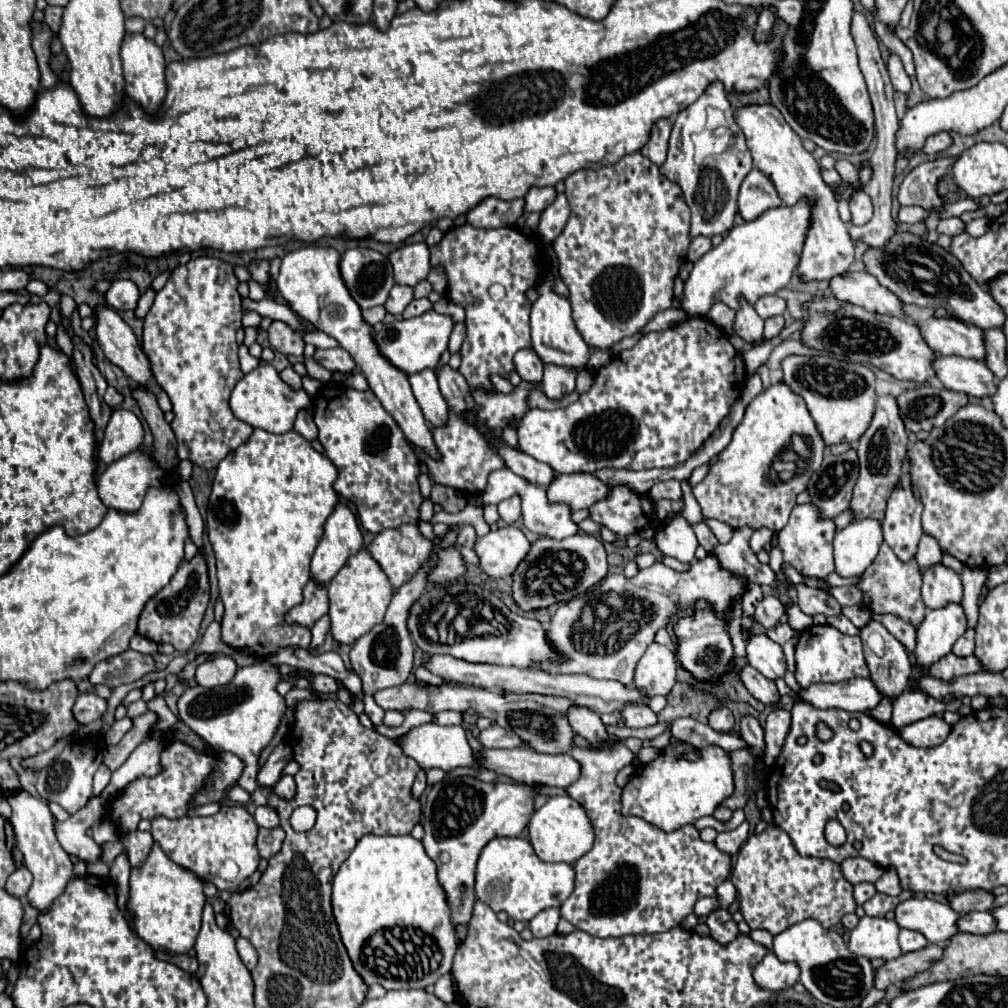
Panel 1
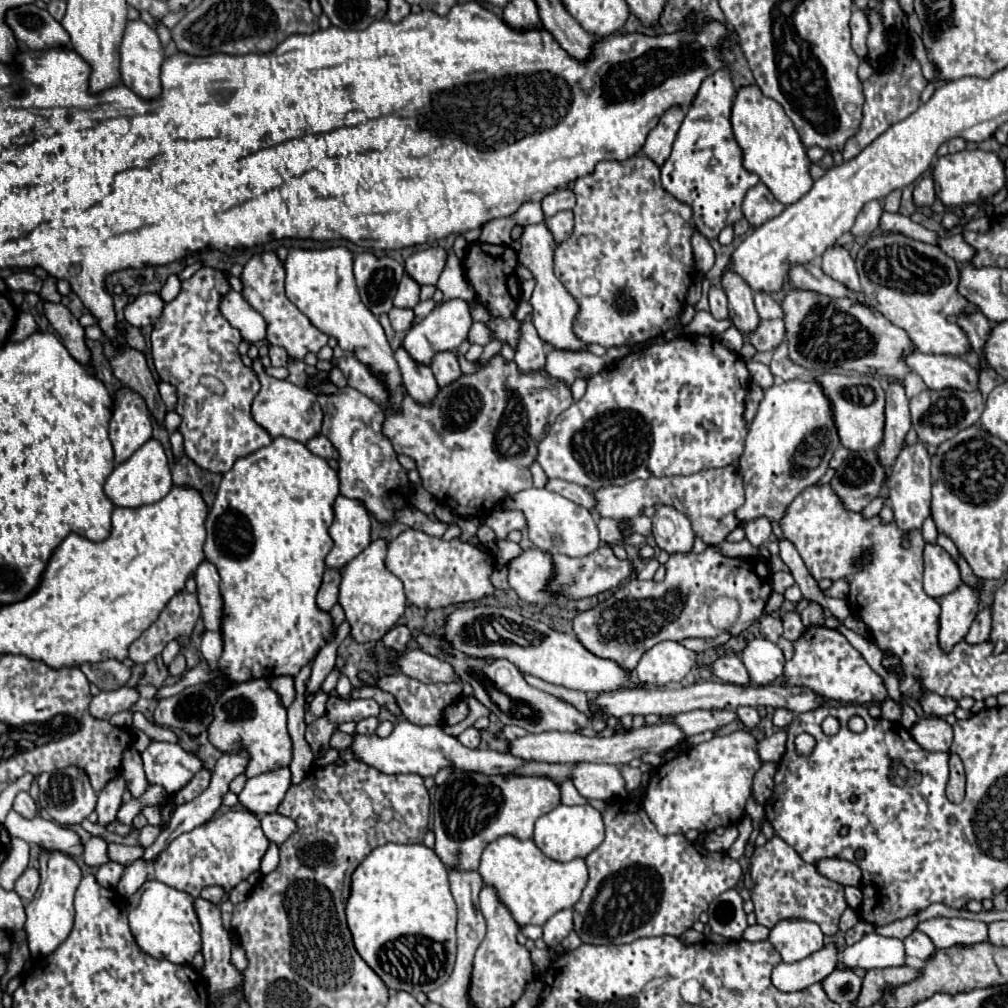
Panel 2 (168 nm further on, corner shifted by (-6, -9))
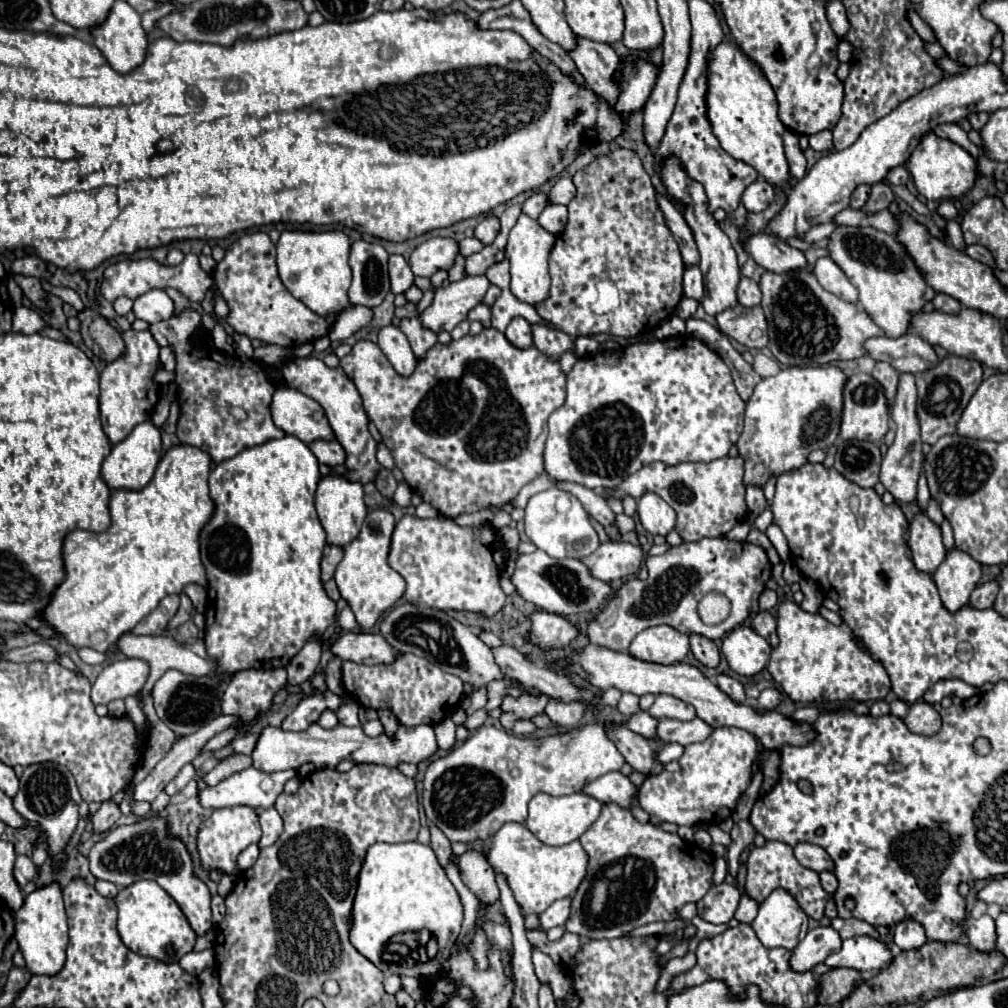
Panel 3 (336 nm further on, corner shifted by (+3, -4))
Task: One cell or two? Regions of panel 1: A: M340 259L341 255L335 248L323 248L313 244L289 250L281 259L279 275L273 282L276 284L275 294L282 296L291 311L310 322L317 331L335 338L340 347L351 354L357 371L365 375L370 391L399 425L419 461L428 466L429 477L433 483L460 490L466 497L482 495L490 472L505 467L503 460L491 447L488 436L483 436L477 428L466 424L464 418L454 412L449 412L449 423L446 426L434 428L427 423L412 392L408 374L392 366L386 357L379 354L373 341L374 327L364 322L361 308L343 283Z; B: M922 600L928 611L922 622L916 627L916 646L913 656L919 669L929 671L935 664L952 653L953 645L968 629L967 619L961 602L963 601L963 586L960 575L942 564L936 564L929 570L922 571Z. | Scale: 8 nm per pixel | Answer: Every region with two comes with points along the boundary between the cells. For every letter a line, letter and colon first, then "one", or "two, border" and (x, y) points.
A: two, border (432, 427), (432, 437), (439, 458), (433, 459), (417, 447), (413, 447)
B: two, border (960, 604), (949, 603), (943, 607), (928, 609)

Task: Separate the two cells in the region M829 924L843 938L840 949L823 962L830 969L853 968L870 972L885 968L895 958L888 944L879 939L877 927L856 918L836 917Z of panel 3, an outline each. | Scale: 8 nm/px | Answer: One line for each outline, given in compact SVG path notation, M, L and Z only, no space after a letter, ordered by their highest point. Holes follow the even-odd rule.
M836 917L831 920L829 924L832 925L832 928L834 928L843 939L849 939L860 935L879 938L877 927L871 926L867 924L867 922L857 920L856 918L844 919Z
M860 935L843 939L840 949L823 962L830 969L853 968L860 972L883 969L895 958L882 939Z

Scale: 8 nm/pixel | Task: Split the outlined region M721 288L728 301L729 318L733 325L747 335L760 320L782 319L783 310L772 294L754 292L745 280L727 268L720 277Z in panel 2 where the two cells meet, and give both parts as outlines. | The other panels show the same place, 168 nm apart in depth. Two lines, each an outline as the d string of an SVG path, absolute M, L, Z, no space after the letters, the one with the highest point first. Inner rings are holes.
M729 268L724 270L720 279L721 288L727 296L730 321L744 335L753 332L760 323L754 305L754 290Z
M762 291L754 292L754 305L760 320L782 319L783 310L772 294Z

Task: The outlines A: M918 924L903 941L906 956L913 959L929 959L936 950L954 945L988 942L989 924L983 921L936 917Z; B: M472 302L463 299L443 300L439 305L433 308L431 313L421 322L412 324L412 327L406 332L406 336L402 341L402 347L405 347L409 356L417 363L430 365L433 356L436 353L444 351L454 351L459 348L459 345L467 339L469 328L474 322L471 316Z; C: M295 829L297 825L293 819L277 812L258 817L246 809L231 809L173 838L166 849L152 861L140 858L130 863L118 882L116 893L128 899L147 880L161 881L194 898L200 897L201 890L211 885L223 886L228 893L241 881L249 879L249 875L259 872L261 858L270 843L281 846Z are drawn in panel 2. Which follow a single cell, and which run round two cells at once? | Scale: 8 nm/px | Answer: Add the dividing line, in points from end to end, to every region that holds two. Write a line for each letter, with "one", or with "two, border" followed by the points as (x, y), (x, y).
A: two, border (916, 929), (924, 932), (936, 949)
B: one
C: two, border (260, 817), (259, 822), (262, 831), (270, 842)

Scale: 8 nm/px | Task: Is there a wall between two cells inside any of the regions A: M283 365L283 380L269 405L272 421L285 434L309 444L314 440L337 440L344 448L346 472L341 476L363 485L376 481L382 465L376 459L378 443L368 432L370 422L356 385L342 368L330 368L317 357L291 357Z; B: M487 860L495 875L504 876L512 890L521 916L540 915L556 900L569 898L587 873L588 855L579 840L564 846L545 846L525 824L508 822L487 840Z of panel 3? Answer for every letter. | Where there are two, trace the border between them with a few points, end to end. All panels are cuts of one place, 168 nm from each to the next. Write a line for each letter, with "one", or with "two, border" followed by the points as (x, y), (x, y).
A: two, border (282, 382), (299, 389), (321, 407), (334, 438)
B: one

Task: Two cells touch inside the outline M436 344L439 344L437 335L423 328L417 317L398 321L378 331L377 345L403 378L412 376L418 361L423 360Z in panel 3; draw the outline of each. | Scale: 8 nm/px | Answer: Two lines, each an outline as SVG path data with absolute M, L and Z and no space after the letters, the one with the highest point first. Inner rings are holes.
M417 317L398 321L397 324L408 338L408 343L410 343L412 352L414 352L418 361L423 360L427 356L427 352L435 348L436 344L439 344L437 335L423 328Z
M397 323L378 331L377 345L400 376L403 378L412 376L418 365L418 359Z

